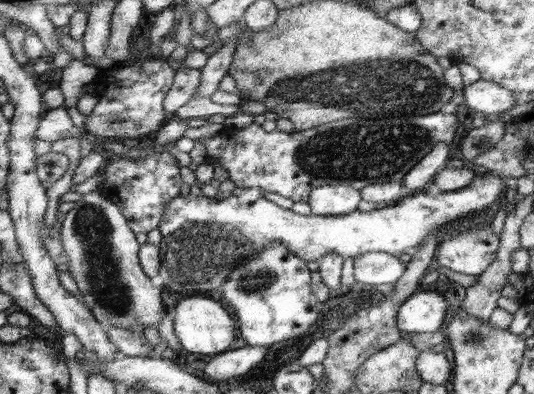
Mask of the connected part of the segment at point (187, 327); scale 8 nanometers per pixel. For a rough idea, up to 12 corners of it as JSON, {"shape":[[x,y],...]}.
{"shape":[[211,296],[175,305],[184,355],[217,354],[235,340],[235,320]]}

